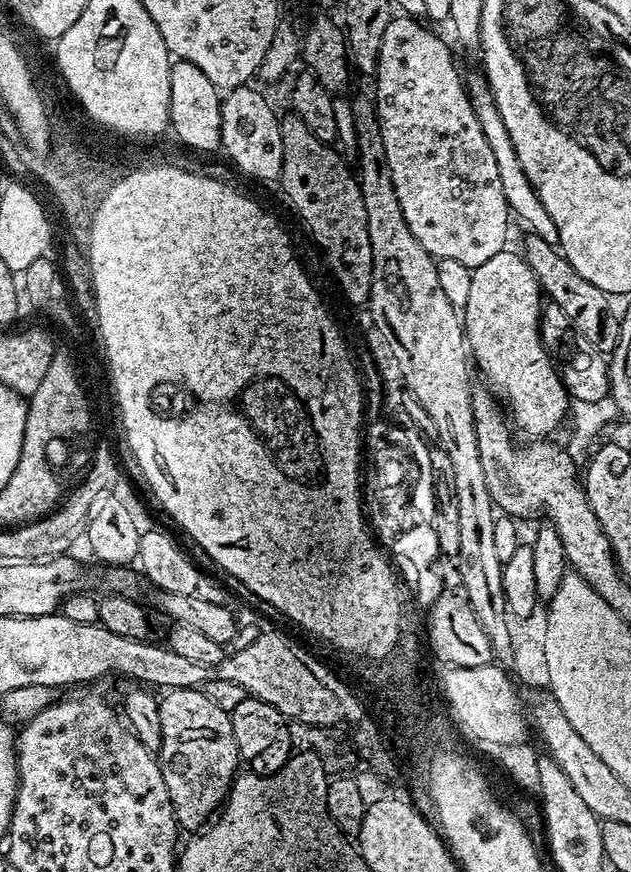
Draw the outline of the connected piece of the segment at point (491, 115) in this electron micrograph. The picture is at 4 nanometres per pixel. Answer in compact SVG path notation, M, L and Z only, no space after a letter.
M475 74L469 75L468 92L474 111L477 113L478 122L482 125L482 132L486 137L488 149L491 150L493 167L496 170L497 185L503 192L505 205L515 217L517 215L531 226L532 229L530 230L533 235L540 237L544 242L555 247L560 241L560 228L549 217L546 208L544 208L526 174L524 174L524 168L522 168L522 164L517 158L508 130L504 126L501 112L493 100L487 79L483 75L481 77L475 76Z

